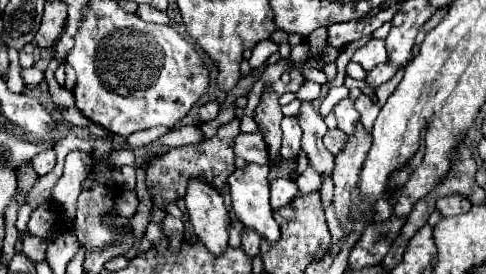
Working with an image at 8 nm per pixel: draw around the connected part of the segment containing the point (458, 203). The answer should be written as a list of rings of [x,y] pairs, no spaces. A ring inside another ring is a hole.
[[[446,196],[446,198],[440,198],[436,202],[436,210],[442,214],[442,216],[456,216],[456,214],[464,214],[470,210],[470,202],[462,196]]]

